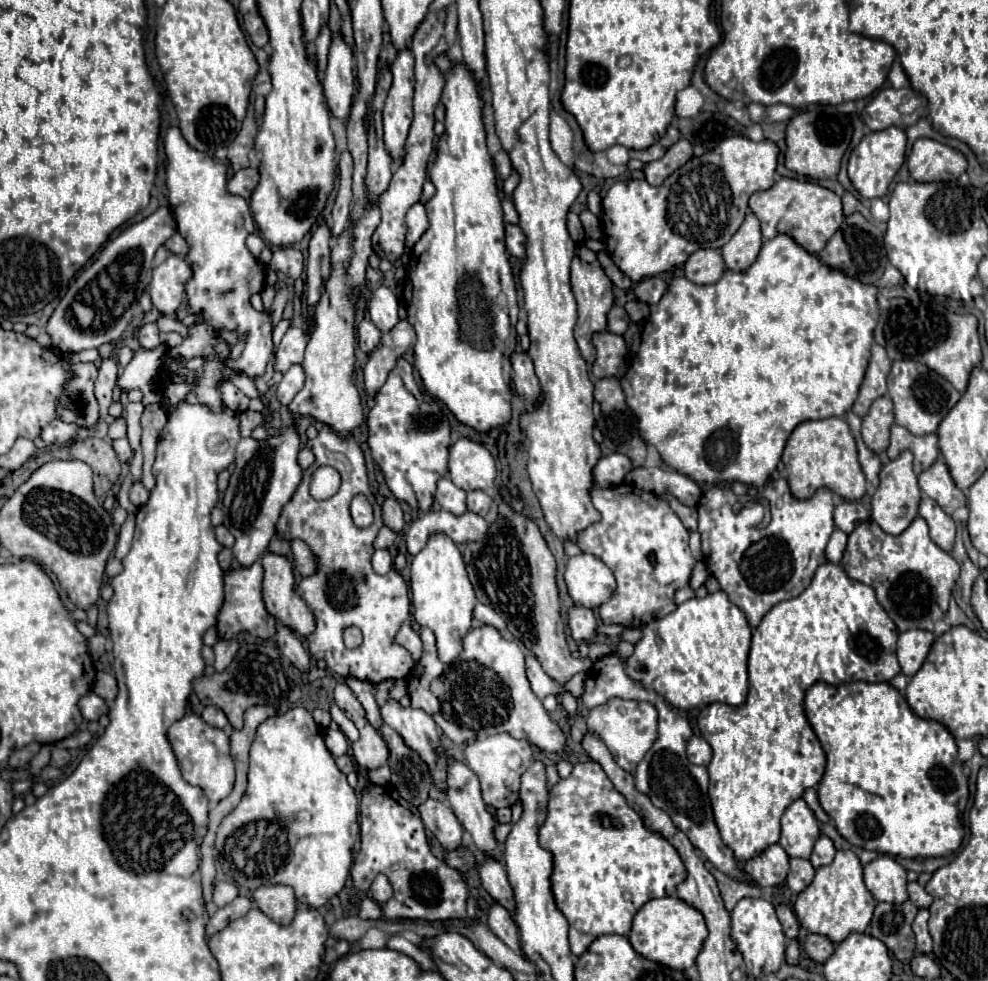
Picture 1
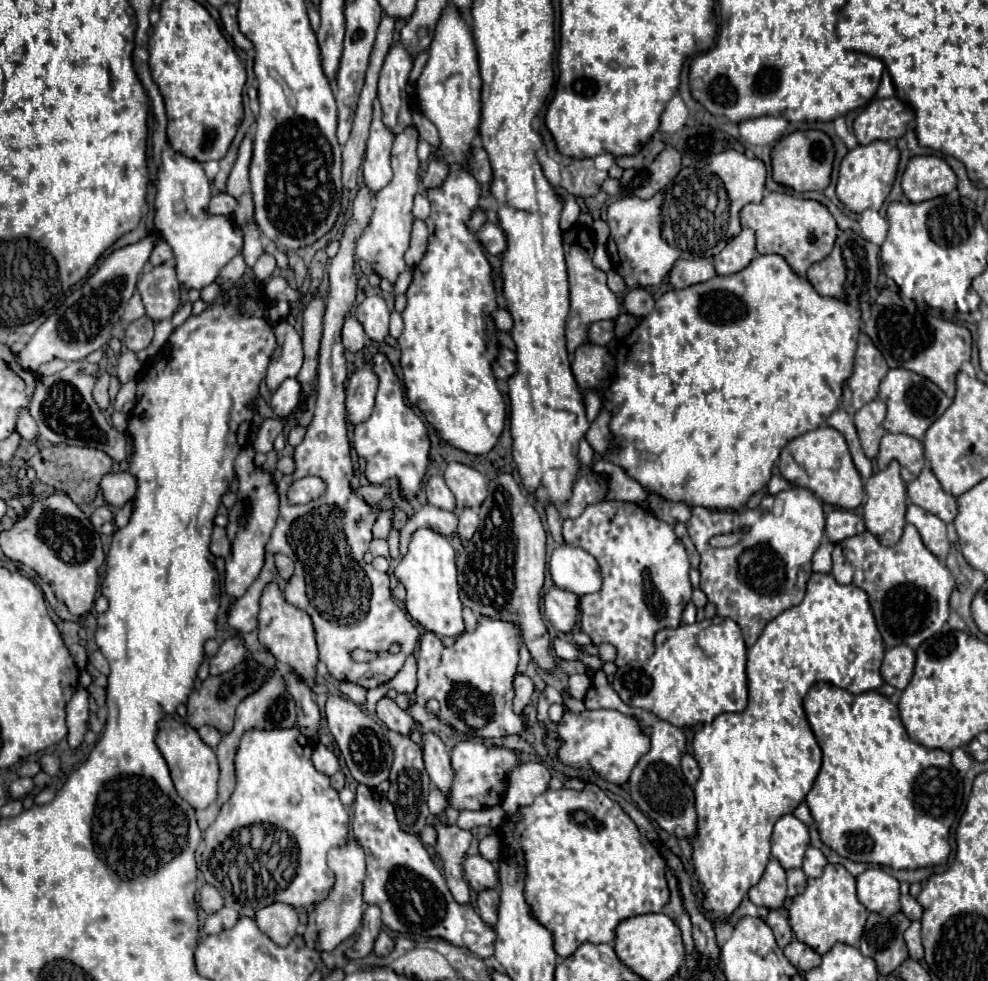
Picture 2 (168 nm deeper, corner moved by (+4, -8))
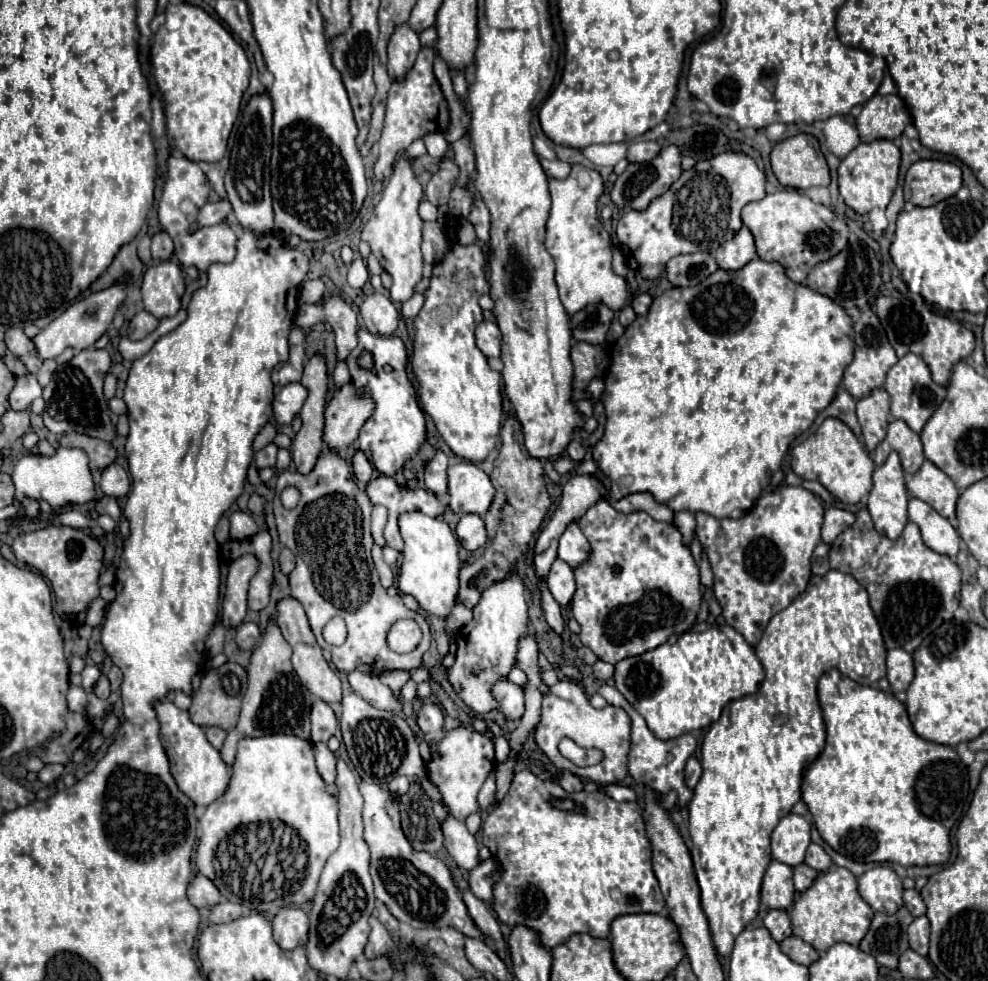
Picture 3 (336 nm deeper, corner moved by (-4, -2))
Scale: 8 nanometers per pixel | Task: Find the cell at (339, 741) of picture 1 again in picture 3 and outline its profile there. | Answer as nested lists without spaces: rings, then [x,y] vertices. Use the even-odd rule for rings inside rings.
[[[314,743],[314,755],[316,755],[316,765],[322,775],[322,779],[330,785],[336,781],[336,755],[328,749],[326,743]]]

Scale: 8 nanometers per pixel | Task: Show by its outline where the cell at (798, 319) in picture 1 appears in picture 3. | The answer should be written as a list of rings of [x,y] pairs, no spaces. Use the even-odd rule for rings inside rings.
[[[760,257],[752,259],[738,271],[718,269],[708,279],[694,287],[674,287],[654,299],[648,315],[636,317],[624,331],[624,335],[612,347],[612,363],[608,377],[604,379],[606,389],[602,393],[602,403],[606,409],[606,431],[604,437],[594,447],[594,461],[612,479],[610,495],[620,499],[636,491],[650,491],[658,503],[668,505],[672,511],[704,511],[712,517],[742,517],[746,515],[760,493],[768,487],[774,471],[780,469],[786,447],[804,431],[808,431],[822,409],[826,409],[838,393],[844,367],[852,363],[852,317],[832,299],[812,291],[808,285],[800,285],[788,279],[784,267],[776,261],[764,261]]]

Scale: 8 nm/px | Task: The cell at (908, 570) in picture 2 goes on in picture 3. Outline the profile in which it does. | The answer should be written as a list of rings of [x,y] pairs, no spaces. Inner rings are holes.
[[[860,509],[856,513],[854,525],[850,525],[846,531],[842,531],[836,537],[836,541],[832,543],[830,567],[838,569],[842,573],[854,575],[866,587],[866,591],[870,595],[872,611],[882,627],[886,649],[902,647],[910,653],[916,651],[916,647],[924,641],[924,637],[928,637],[932,631],[936,631],[944,621],[952,619],[952,615],[958,607],[958,601],[960,601],[960,569],[958,569],[958,565],[948,555],[940,555],[940,553],[932,551],[930,547],[926,547],[920,537],[920,529],[912,521],[906,525],[904,533],[896,541],[890,541],[888,537],[880,535],[874,529],[870,513],[866,509]]]

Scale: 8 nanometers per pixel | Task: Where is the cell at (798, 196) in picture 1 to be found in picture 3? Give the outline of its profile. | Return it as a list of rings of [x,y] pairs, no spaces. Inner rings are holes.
[[[782,189],[748,203],[742,209],[742,221],[756,239],[758,257],[782,263],[786,275],[796,283],[804,283],[816,263],[828,261],[848,243],[848,225],[836,217],[832,207],[816,203],[796,189]]]

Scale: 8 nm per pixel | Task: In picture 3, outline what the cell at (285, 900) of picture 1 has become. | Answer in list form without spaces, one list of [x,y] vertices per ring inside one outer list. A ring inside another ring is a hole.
[[[282,907],[272,919],[274,939],[284,949],[294,949],[308,941],[308,915],[300,907]]]

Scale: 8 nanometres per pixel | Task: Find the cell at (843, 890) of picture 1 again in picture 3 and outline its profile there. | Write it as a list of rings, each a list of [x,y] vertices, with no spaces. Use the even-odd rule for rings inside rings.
[[[836,865],[820,873],[814,879],[814,883],[804,893],[798,895],[790,913],[794,935],[810,943],[816,951],[826,951],[838,941],[858,945],[866,935],[872,917],[874,911],[860,897],[858,879],[854,877],[854,873],[848,871],[846,867],[836,867]]]

